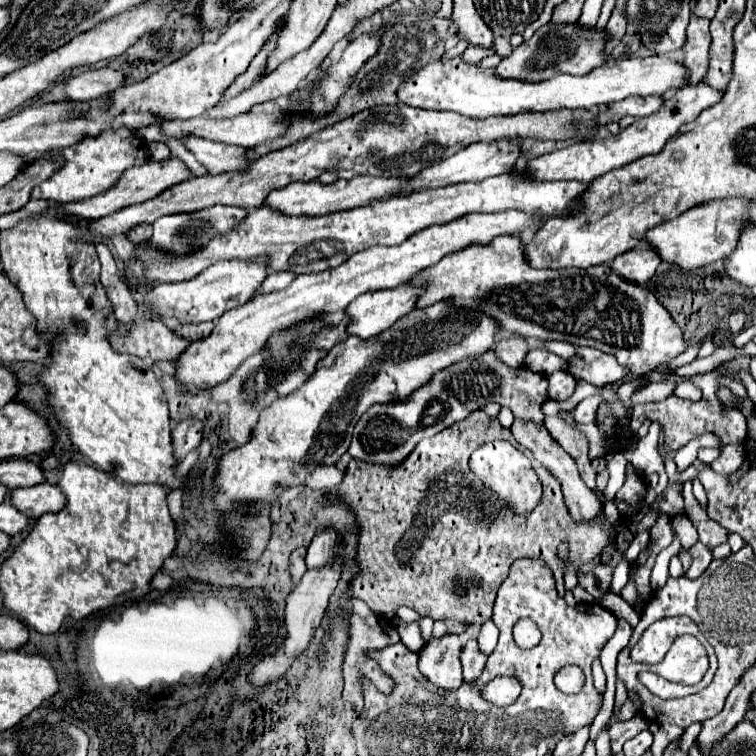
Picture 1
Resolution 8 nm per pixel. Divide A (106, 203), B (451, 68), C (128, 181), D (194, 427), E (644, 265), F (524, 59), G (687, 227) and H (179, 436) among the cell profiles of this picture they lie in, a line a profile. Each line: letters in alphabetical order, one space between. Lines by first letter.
A C
B
D H
E
F
G

